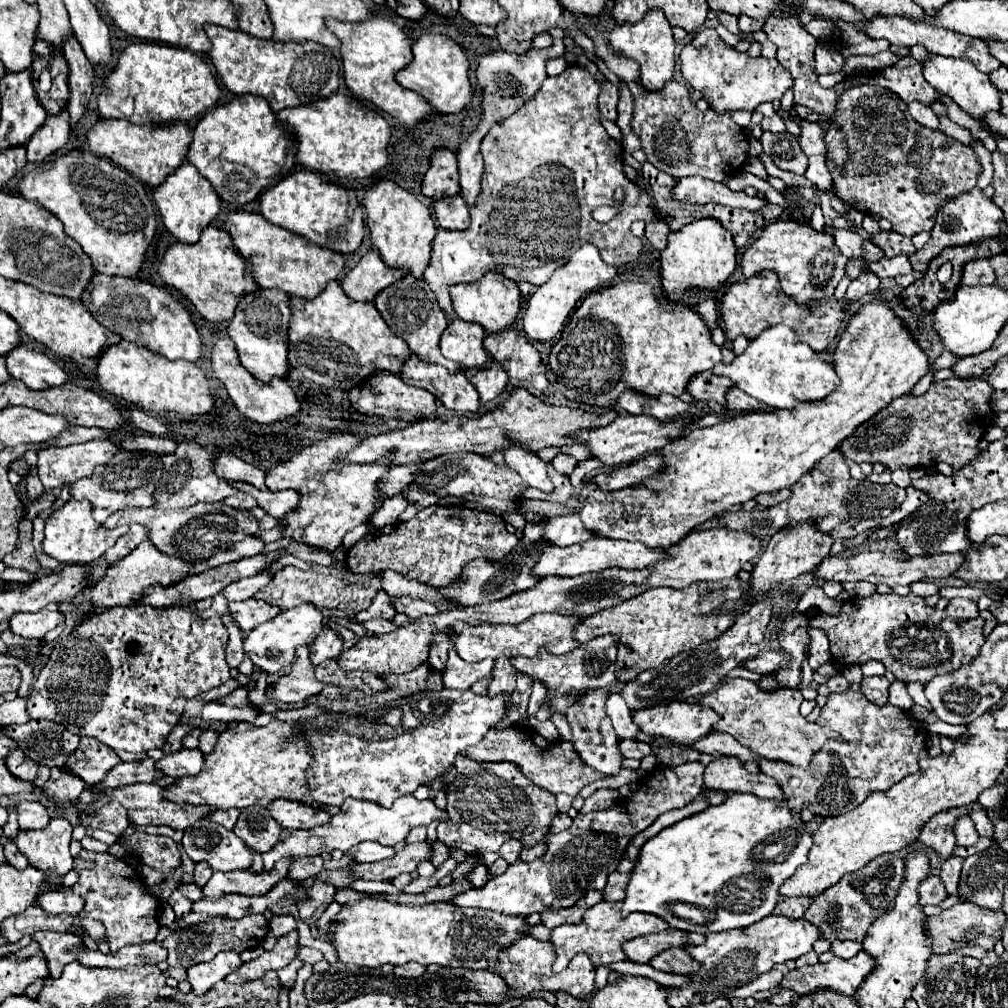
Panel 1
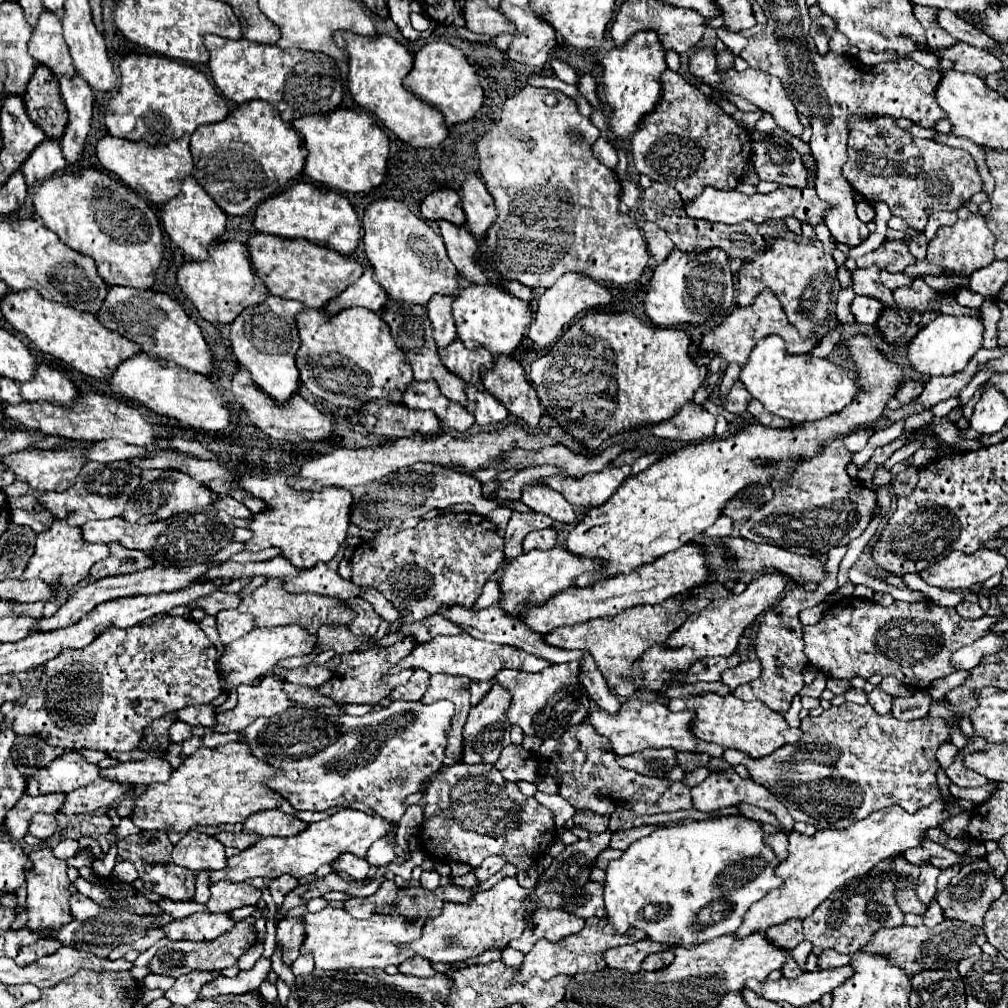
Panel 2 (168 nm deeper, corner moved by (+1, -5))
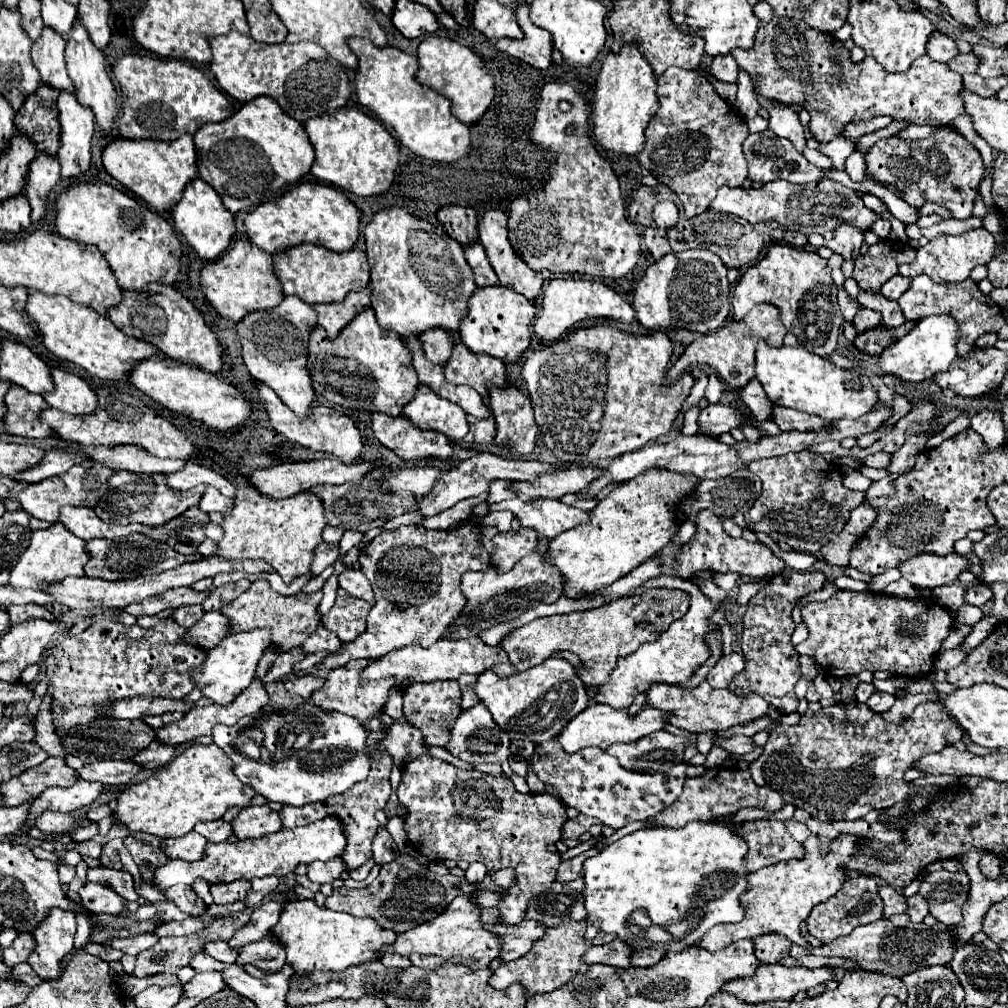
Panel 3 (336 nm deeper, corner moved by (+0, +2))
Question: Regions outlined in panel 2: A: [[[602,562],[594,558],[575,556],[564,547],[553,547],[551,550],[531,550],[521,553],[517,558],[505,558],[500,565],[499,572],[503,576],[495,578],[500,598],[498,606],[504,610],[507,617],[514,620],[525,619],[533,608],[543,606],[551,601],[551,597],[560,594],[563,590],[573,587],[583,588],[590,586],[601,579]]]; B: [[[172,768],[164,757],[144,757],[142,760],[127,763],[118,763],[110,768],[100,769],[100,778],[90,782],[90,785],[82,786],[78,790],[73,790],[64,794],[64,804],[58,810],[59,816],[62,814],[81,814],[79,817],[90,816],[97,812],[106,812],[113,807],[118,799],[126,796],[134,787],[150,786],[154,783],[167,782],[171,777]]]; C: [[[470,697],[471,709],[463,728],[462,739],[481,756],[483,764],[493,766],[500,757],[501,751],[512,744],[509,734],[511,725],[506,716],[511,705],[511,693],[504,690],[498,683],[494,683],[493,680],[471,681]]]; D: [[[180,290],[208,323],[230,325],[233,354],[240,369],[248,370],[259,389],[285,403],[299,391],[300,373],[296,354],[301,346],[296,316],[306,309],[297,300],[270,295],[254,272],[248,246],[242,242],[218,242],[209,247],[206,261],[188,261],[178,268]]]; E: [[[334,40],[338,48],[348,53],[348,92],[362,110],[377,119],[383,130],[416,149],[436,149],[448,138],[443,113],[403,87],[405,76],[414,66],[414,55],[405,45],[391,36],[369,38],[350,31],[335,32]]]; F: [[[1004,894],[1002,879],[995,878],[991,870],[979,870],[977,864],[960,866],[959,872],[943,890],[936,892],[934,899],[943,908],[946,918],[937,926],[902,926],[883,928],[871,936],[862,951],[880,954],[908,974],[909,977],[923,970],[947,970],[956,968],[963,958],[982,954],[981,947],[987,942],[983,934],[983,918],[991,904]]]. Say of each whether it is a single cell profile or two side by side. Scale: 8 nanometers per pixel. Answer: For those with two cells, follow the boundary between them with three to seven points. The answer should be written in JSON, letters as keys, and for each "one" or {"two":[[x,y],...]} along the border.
{"A":"one","B":{"two":[[100,777],[109,777],[114,781],[125,782],[132,788]]},"C":{"two":[[493,682],[481,699],[471,707]]},"D":{"two":[[270,295],[261,303],[246,307],[229,324]]},"E":"one","F":{"two":[[945,919],[967,921],[972,925],[981,927]]}}

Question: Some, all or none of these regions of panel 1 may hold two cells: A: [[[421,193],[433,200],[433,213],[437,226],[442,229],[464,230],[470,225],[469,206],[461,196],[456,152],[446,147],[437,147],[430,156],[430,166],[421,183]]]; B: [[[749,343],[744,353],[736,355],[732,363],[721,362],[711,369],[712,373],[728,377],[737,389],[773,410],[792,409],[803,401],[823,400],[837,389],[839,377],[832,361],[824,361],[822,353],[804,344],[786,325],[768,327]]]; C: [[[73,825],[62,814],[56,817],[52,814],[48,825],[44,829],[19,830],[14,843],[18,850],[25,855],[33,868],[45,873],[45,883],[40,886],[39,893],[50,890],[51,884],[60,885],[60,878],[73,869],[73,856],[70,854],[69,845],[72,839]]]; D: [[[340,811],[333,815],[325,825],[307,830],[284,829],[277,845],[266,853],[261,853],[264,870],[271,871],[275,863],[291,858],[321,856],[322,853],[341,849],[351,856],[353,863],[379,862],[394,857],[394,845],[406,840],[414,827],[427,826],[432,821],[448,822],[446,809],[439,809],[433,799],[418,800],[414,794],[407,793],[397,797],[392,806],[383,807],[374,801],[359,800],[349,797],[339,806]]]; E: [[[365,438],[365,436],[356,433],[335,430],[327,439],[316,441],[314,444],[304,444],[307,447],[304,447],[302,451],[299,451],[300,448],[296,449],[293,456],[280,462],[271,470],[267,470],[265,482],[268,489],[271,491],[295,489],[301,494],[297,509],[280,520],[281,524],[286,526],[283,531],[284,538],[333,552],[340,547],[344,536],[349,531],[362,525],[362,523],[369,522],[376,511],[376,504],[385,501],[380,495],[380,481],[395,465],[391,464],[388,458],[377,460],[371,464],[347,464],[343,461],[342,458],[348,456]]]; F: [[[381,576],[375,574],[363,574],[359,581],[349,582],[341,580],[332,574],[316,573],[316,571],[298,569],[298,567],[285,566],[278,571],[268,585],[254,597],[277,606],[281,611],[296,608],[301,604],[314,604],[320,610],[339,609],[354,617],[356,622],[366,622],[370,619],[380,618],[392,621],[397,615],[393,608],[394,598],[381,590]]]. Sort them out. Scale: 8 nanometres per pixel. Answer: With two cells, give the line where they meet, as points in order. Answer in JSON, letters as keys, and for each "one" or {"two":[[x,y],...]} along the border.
{"A":{"two":[[460,194],[457,193],[433,200]]},"B":"one","C":"one","D":{"two":[[393,846],[382,844],[376,840],[364,840],[354,845],[346,853]]},"E":"one","F":{"two":[[380,590],[374,594],[366,608],[353,616]]}}

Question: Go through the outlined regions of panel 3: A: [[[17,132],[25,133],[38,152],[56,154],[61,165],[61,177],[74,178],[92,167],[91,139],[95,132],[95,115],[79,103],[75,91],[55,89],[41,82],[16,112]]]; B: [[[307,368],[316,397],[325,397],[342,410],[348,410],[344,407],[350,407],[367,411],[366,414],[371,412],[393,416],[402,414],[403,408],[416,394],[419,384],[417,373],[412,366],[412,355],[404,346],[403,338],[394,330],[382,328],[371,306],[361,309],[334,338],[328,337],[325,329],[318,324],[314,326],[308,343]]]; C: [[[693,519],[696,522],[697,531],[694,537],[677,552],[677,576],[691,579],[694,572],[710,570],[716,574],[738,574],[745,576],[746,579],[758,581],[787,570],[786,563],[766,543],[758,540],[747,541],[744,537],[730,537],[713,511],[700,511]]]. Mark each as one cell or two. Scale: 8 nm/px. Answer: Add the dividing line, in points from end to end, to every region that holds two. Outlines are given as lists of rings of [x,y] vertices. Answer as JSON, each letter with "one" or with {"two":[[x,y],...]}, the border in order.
{"A":{"two":[[59,90],[56,100],[57,119],[59,121],[59,146],[55,153]]},"B":"one","C":"one"}

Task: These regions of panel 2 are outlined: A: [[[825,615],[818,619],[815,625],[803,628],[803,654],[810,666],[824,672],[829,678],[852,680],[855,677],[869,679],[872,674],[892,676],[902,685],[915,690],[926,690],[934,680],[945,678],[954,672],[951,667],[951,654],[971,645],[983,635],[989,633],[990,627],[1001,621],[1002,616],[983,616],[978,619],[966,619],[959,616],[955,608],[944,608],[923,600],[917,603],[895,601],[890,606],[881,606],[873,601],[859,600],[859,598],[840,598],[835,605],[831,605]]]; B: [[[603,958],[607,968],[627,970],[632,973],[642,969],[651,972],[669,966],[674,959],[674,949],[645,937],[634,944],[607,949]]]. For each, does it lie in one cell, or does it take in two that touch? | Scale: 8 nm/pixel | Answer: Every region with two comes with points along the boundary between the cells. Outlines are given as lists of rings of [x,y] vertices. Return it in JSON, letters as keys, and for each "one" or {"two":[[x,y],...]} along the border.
{"A":"one","B":{"two":[[669,946],[666,949],[647,955],[641,962],[640,966],[642,968]]}}

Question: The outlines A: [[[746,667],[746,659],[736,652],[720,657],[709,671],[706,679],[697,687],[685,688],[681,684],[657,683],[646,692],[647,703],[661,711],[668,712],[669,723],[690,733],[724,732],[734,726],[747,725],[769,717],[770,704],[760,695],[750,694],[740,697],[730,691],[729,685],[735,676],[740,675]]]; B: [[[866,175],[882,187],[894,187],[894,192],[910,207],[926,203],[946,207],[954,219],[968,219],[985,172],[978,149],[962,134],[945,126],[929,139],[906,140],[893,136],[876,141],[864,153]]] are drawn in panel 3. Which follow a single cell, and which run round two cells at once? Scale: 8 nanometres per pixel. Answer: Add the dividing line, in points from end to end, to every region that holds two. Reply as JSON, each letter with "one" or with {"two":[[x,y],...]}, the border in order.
{"A":{"two":[[704,680],[713,687],[728,688]]},"B":"one"}

